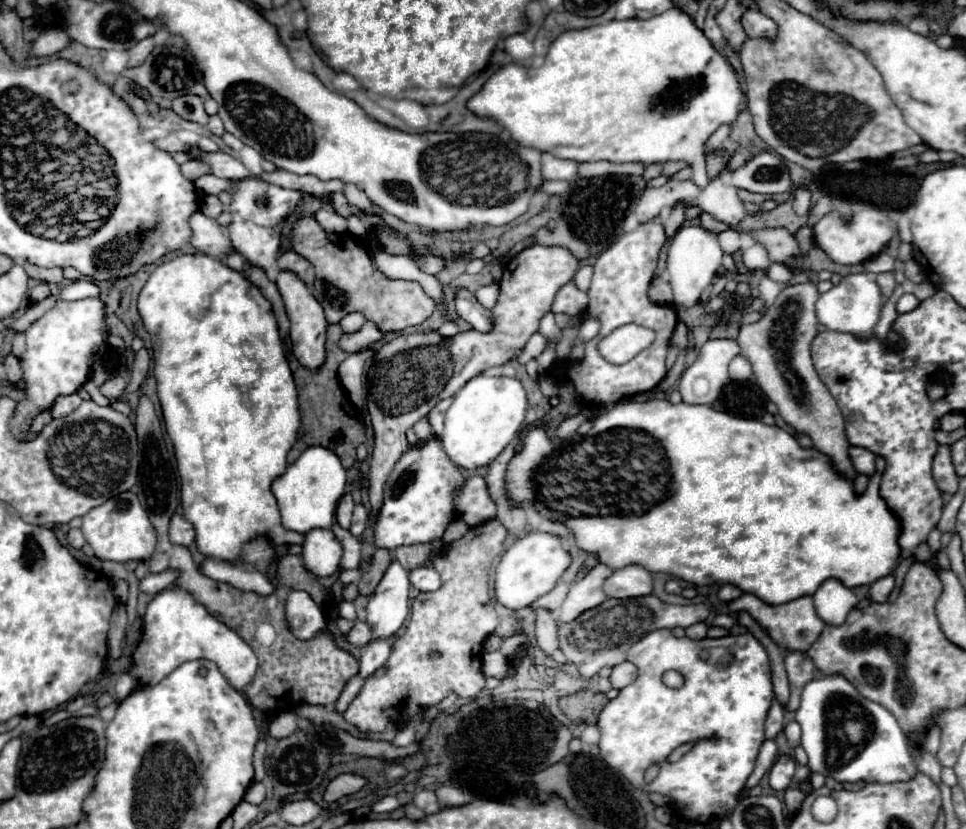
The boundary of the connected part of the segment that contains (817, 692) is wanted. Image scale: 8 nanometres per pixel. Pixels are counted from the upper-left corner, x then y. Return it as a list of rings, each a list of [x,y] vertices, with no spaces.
[[[831,673],[815,677],[809,681],[801,693],[801,707],[795,713],[797,723],[801,725],[803,737],[801,745],[809,757],[809,769],[825,777],[833,777],[839,783],[893,783],[907,781],[915,775],[915,763],[909,753],[907,737],[901,731],[897,719],[879,703],[865,699],[843,675]]]

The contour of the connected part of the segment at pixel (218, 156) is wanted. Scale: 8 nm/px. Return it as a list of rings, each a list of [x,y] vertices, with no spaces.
[[[191,147],[191,149],[187,149],[185,153],[191,155],[195,161],[207,163],[207,165],[211,167],[211,173],[213,173],[215,177],[235,181],[235,179],[243,179],[243,177],[251,175],[249,169],[245,169],[241,161],[237,161],[235,157],[231,157],[231,155],[227,155],[227,153],[221,153],[221,151],[209,153],[209,151],[203,151],[203,149],[199,149],[199,147]]]

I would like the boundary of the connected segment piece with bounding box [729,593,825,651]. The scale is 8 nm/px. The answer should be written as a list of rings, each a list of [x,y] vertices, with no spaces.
[[[743,593],[739,599],[729,603],[729,609],[731,611],[741,611],[741,609],[749,611],[751,617],[771,635],[771,639],[775,639],[775,643],[779,643],[779,647],[789,649],[789,651],[807,651],[813,645],[813,641],[819,637],[819,631],[823,631],[823,627],[825,627],[825,623],[815,615],[811,597],[801,597],[791,603],[783,603],[783,605],[767,605],[759,597],[755,597],[751,593]]]

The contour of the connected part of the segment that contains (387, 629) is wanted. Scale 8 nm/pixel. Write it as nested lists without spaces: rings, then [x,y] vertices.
[[[393,561],[367,605],[367,625],[371,627],[371,633],[373,633],[371,639],[393,637],[405,623],[407,615],[409,615],[409,577],[407,577],[407,571],[397,561]]]

